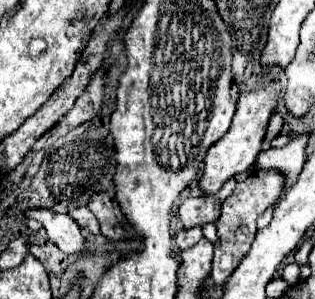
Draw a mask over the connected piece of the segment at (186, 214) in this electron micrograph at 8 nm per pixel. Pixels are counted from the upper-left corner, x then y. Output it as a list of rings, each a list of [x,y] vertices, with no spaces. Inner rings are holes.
[[[216,194],[216,198],[188,198],[180,204],[178,218],[182,220],[182,224],[186,228],[214,222],[220,214],[220,204],[224,198],[226,198],[226,194],[222,194],[222,198],[218,194]]]

